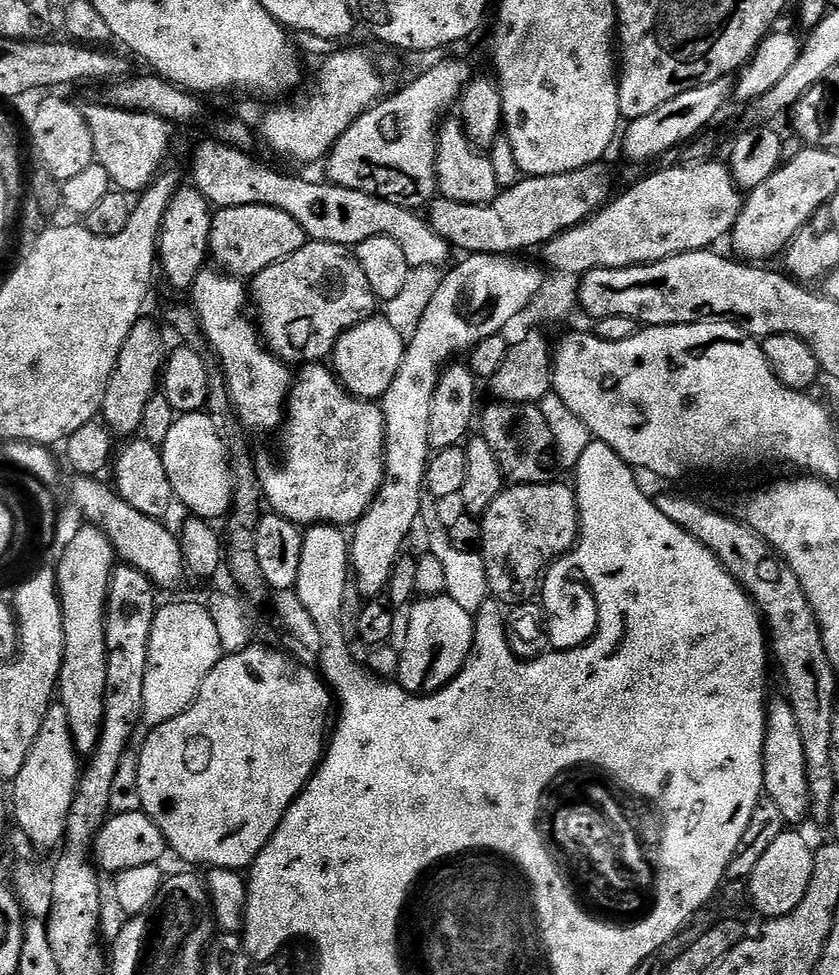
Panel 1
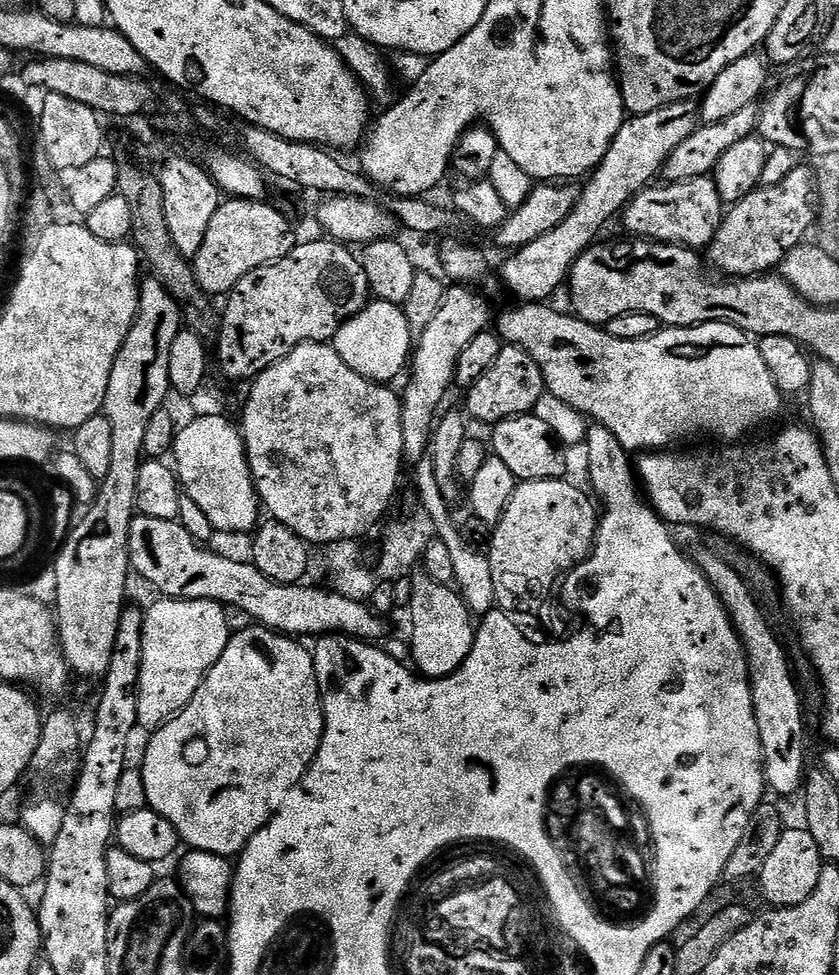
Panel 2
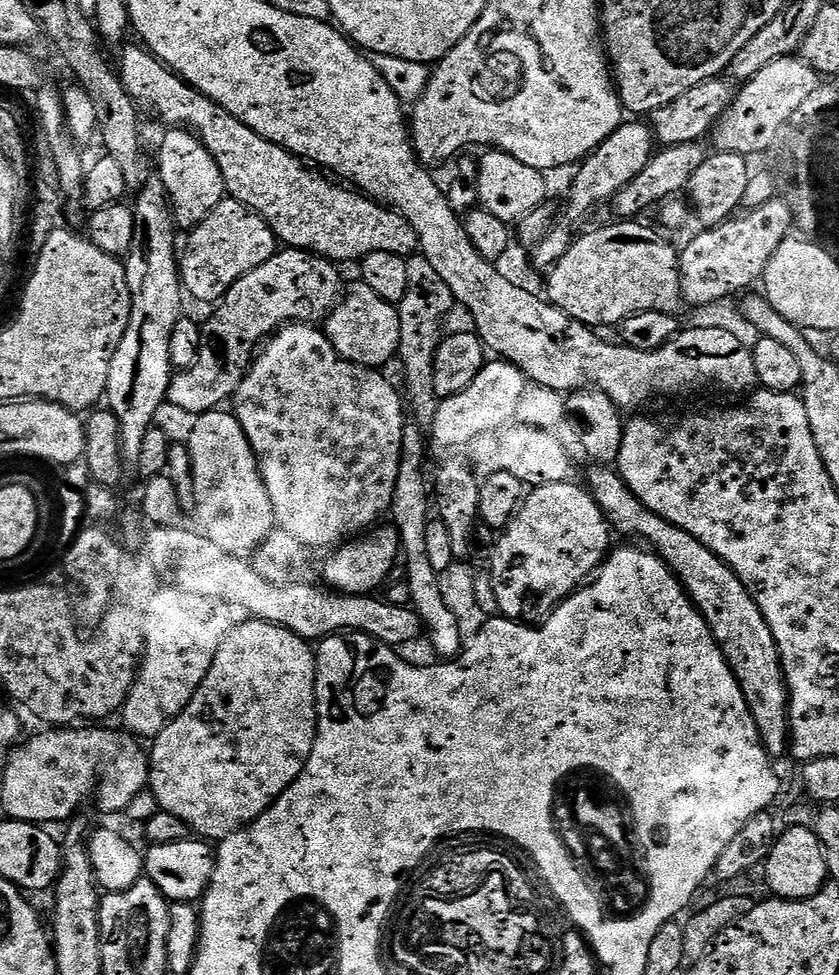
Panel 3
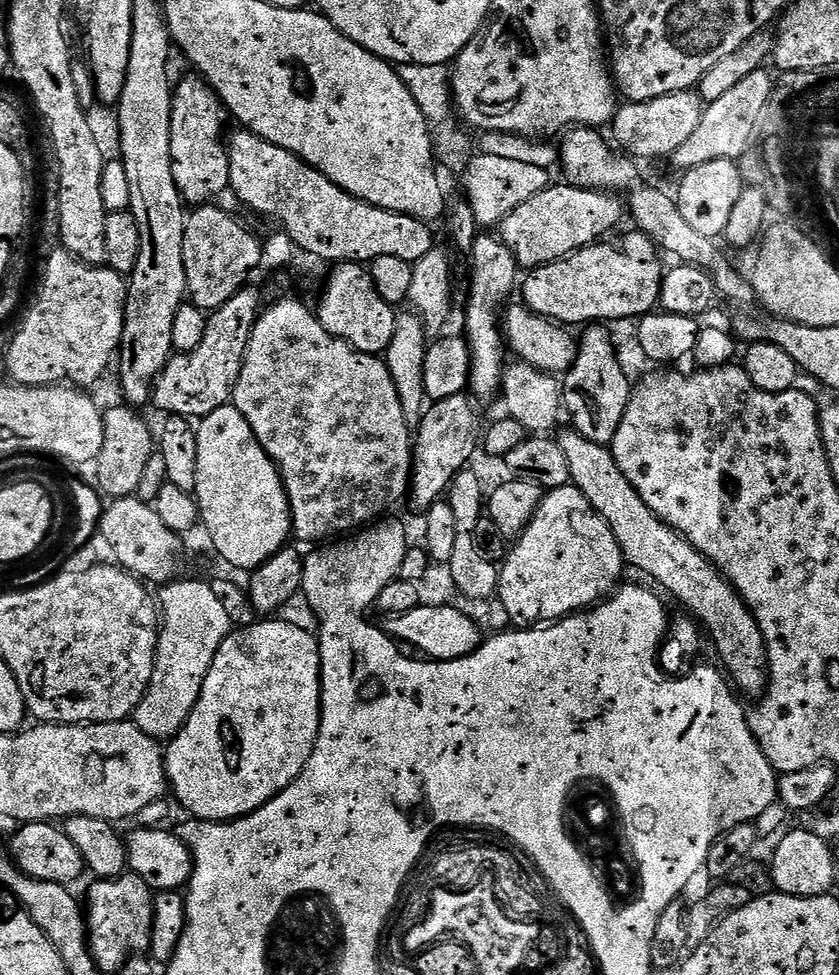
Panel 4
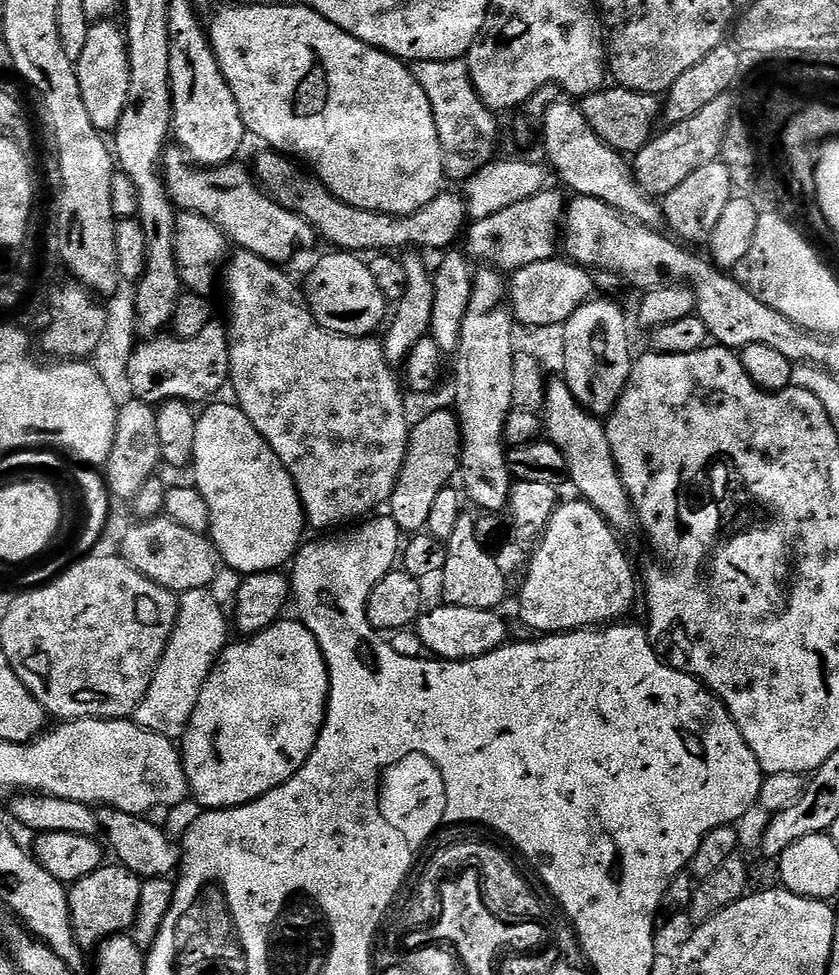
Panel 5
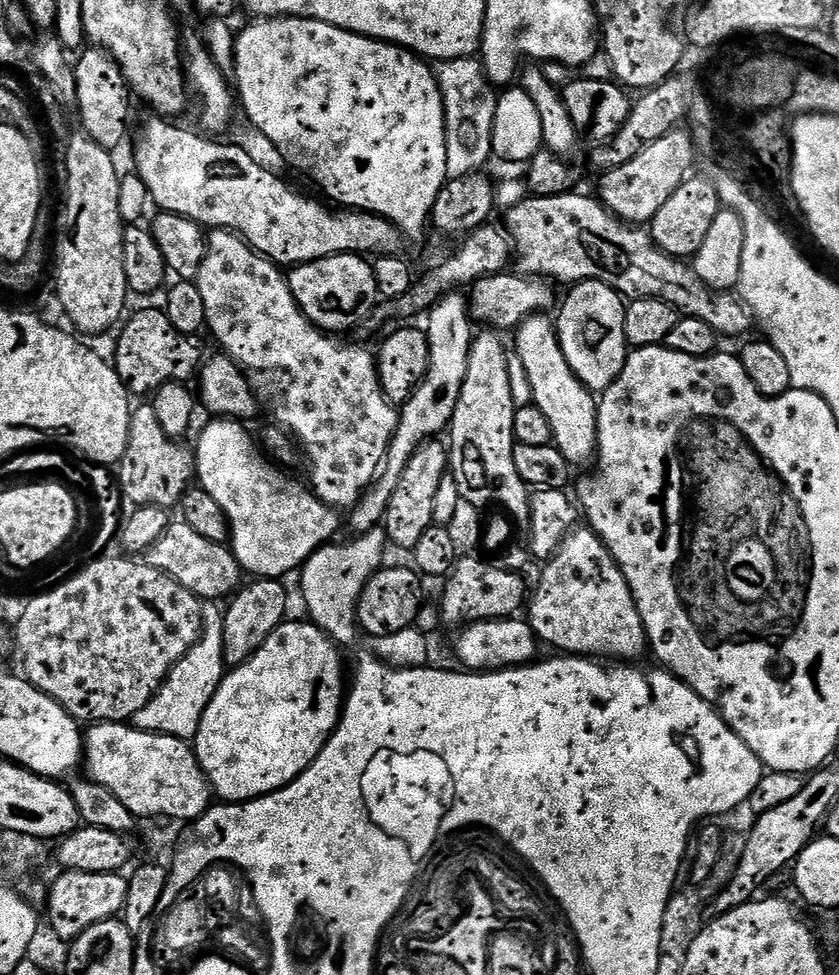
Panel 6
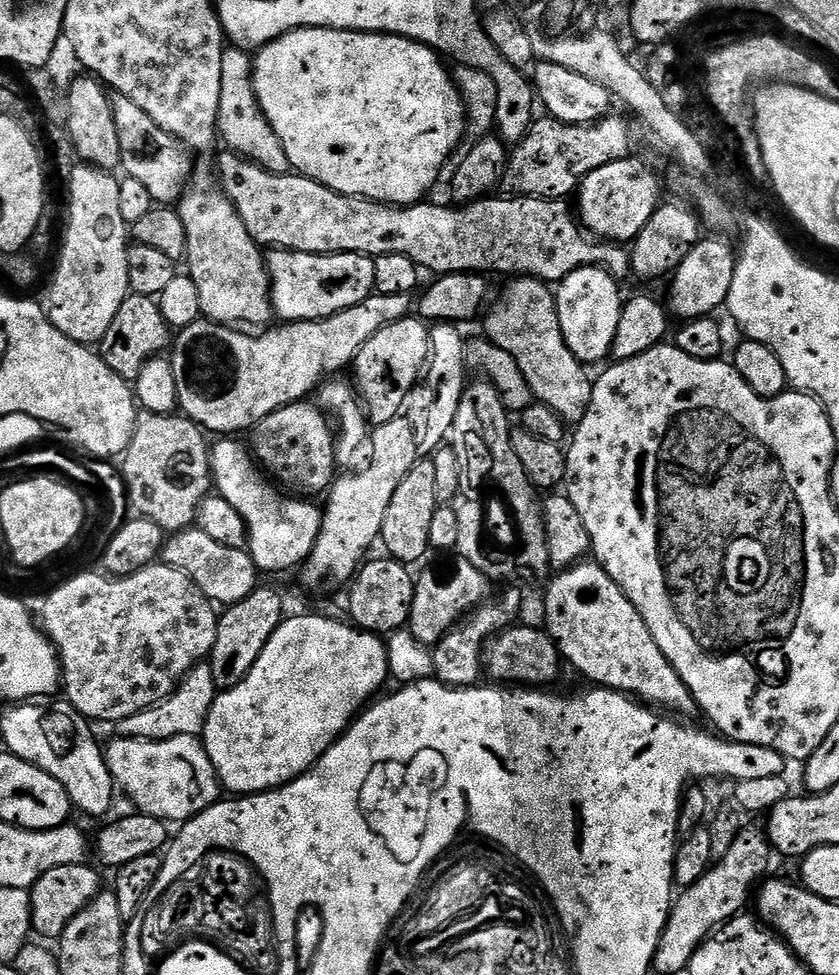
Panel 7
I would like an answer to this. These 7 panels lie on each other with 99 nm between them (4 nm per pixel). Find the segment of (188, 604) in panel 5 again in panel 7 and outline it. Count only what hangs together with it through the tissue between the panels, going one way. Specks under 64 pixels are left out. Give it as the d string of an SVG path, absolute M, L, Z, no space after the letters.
M201 662L188 671L188 675L177 684L166 699L153 708L142 710L125 720L115 721L114 728L120 736L129 736L135 740L169 740L175 736L199 737L206 726L206 718L214 706L218 689L214 686L214 676L210 666Z

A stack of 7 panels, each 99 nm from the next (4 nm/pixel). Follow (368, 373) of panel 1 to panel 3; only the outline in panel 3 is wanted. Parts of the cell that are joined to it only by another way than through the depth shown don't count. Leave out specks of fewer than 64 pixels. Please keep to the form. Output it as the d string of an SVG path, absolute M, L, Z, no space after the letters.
M362 282L349 287L343 293L336 307L328 313L322 324L322 331L327 336L334 350L342 358L365 368L379 369L388 359L395 357L399 350L399 314L397 305L386 302Z

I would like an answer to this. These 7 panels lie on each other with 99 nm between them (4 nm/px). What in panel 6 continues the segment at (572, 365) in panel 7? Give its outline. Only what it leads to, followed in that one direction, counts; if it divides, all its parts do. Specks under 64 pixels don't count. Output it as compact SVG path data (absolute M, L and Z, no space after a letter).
M544 314L527 316L515 329L516 348L514 354L522 358L522 366L526 366L526 374L530 377L532 403L550 422L552 439L555 447L566 458L569 466L584 464L596 454L596 406L597 397L589 392L588 387L570 370L570 362L566 362L566 354L562 354L560 339L556 337L556 326Z

